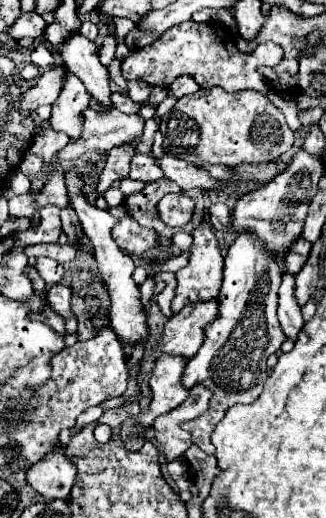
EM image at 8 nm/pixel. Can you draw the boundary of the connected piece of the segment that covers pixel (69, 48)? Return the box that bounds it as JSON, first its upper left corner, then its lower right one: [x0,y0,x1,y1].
[61,33,111,109]

